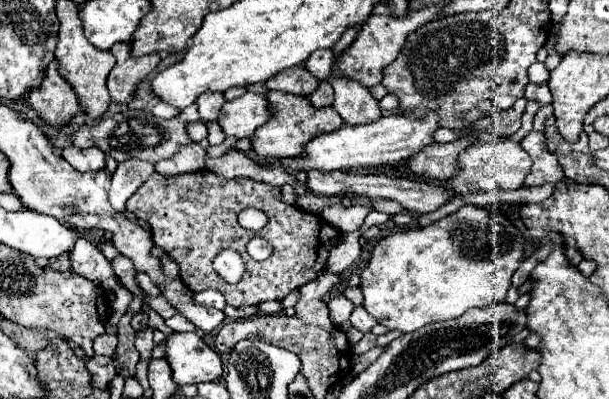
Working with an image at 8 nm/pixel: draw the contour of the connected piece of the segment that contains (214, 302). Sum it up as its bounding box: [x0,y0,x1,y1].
[194,290,224,308]

